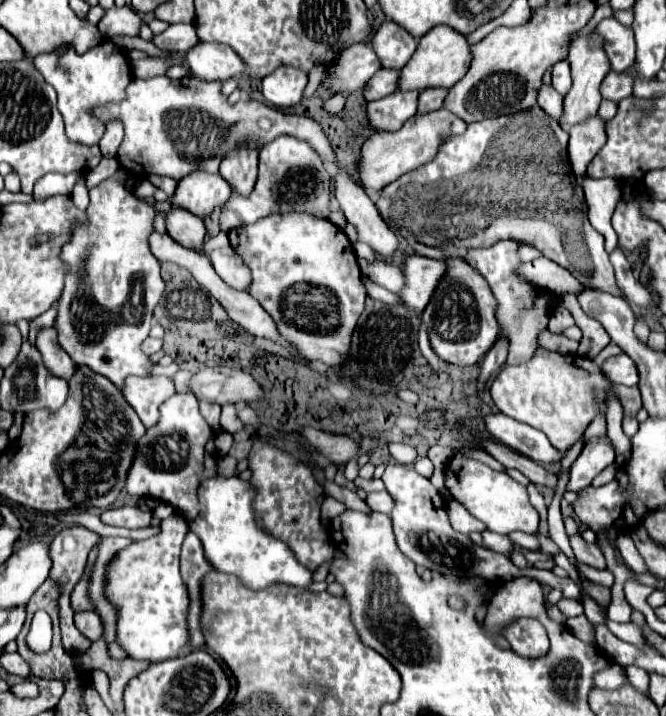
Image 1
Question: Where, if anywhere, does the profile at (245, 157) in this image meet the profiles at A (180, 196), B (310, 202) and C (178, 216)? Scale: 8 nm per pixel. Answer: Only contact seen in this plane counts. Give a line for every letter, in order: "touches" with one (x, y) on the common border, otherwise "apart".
A: touches (226, 182)
B: touches (255, 181)
C: apart

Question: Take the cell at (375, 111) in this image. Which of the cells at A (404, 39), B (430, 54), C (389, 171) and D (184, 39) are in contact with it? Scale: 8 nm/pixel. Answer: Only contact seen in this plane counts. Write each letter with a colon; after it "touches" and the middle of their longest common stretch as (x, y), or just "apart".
A: apart
B: touches (408, 90)
C: touches (397, 129)
D: apart

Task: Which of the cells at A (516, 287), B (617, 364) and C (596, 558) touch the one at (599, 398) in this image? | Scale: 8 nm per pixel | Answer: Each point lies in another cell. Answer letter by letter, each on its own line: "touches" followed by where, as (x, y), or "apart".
A: touches (523, 362)
B: touches (614, 383)
C: touches (573, 551)

